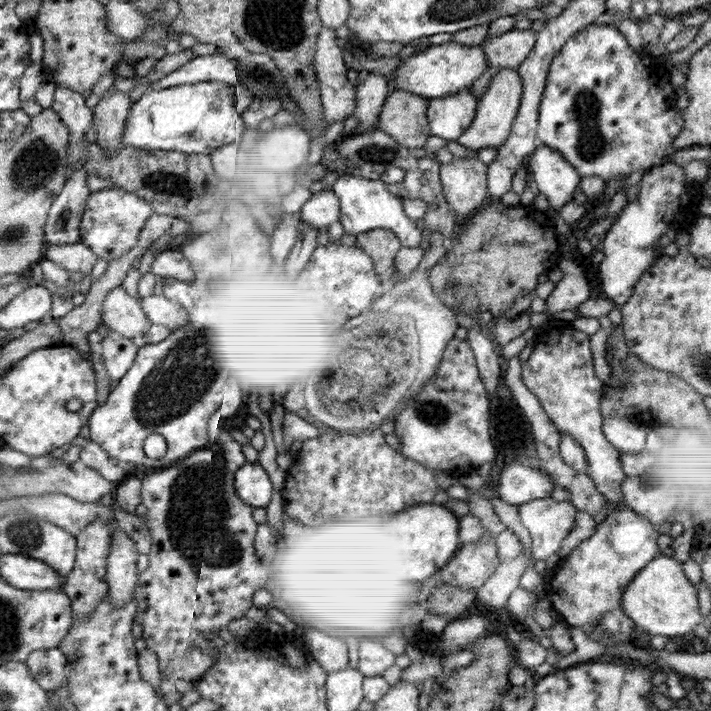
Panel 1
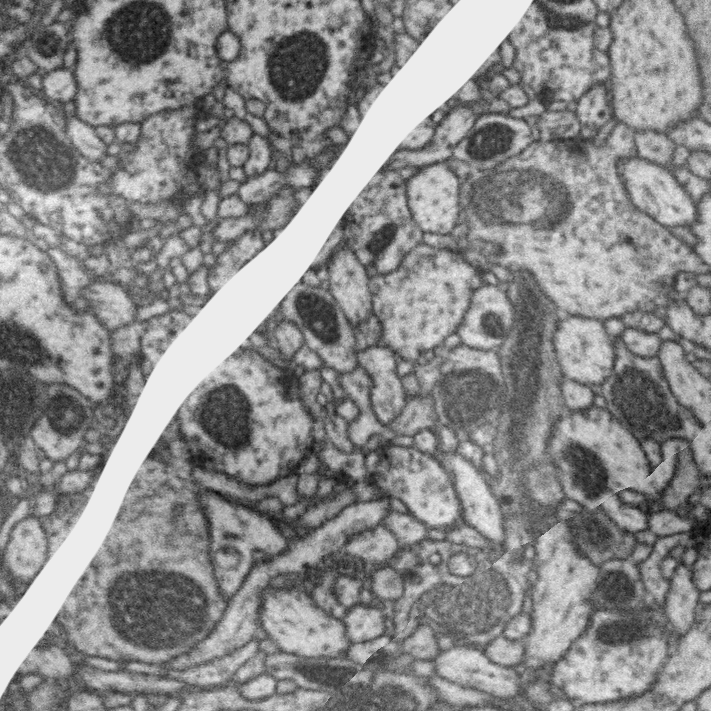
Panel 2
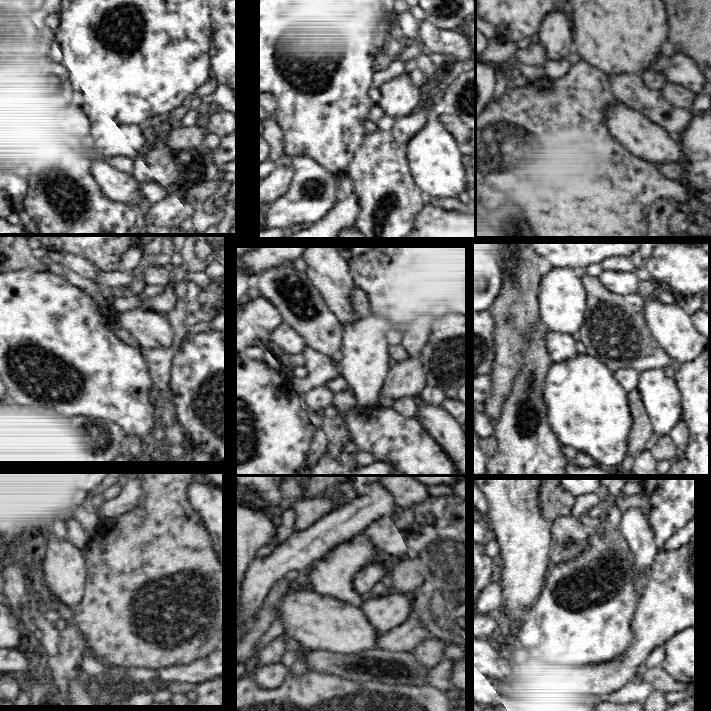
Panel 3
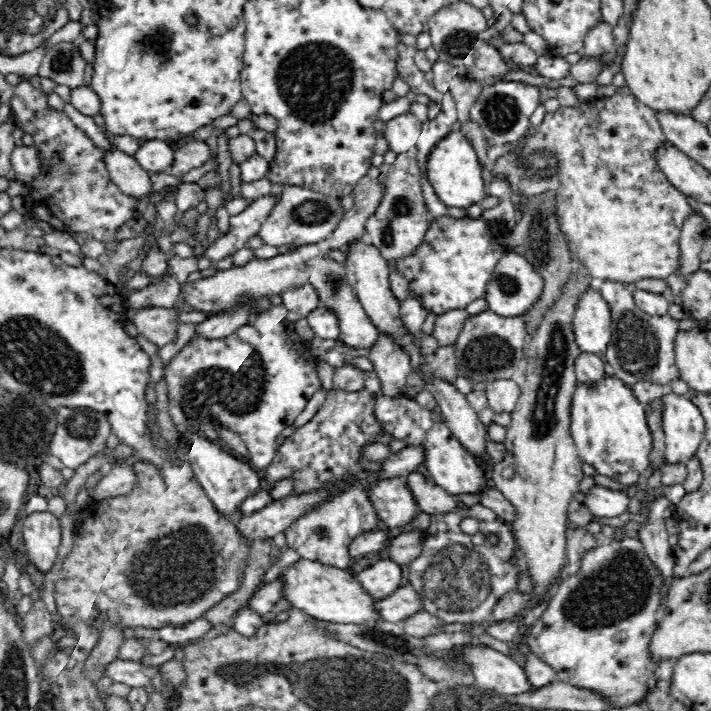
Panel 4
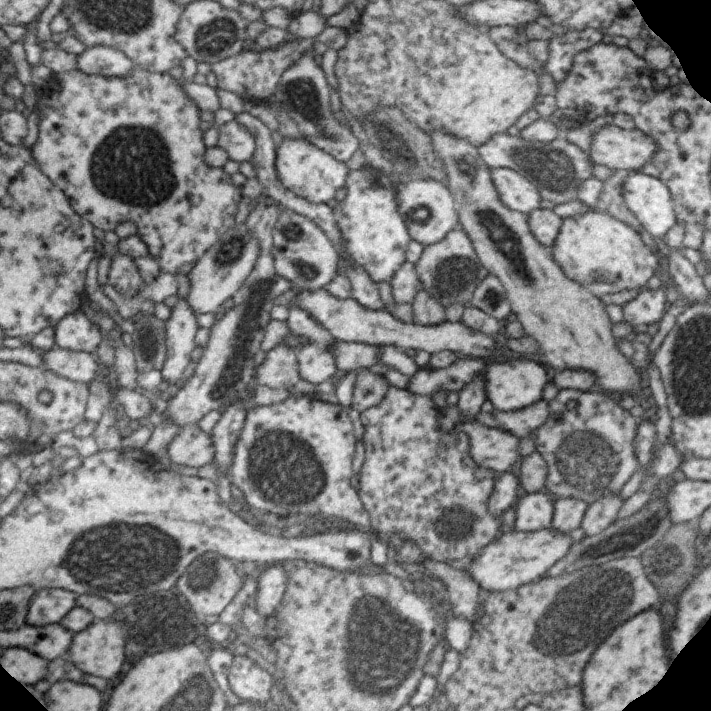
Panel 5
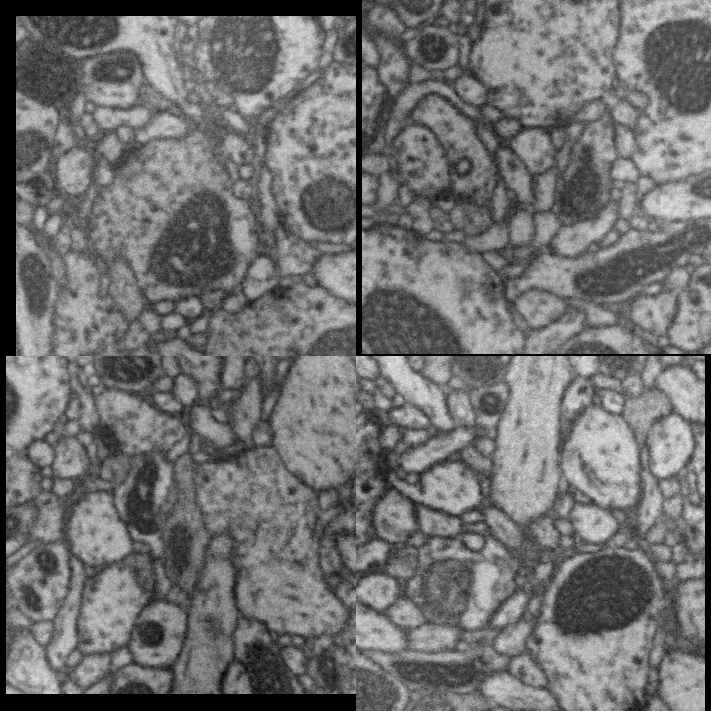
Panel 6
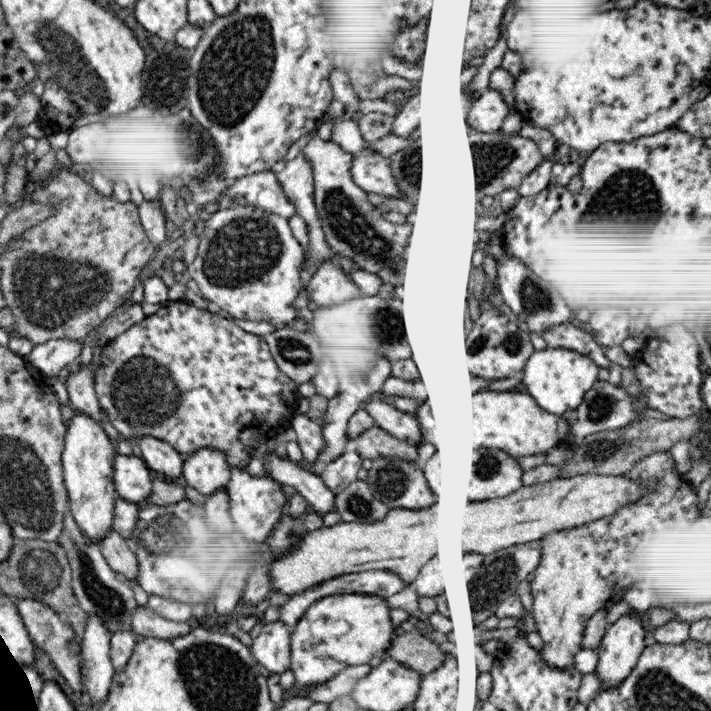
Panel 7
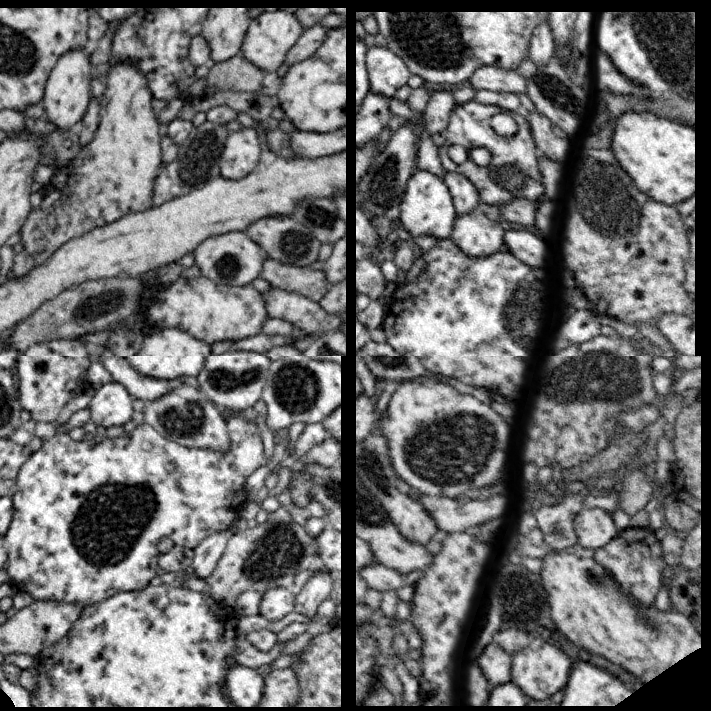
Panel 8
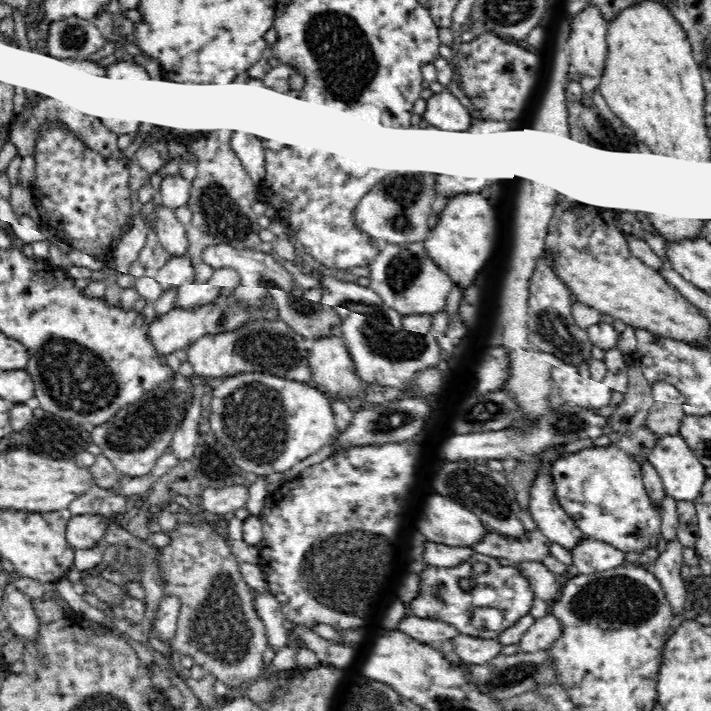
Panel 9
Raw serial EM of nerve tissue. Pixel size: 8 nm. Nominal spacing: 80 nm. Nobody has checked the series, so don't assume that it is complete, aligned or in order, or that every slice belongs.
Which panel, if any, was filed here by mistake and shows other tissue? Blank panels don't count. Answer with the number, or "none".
1

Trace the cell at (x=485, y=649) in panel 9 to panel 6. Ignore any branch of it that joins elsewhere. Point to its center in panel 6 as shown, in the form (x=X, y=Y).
(x=433, y=636)

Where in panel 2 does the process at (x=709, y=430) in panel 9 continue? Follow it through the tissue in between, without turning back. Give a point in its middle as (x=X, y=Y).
(x=692, y=389)

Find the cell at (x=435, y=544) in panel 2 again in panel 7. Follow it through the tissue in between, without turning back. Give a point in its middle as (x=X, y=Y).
(x=172, y=545)

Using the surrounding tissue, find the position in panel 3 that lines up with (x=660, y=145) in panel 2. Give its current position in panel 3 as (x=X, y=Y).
(x=627, y=79)

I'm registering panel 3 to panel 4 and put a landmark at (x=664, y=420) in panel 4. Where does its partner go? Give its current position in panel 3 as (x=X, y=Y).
(x=646, y=398)

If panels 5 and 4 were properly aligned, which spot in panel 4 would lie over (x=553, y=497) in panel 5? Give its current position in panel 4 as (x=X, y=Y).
(x=412, y=579)

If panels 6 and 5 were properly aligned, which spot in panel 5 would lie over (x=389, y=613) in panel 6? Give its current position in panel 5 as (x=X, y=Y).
(x=562, y=516)

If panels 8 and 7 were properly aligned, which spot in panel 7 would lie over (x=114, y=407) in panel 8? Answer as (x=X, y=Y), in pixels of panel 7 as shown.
(x=608, y=327)

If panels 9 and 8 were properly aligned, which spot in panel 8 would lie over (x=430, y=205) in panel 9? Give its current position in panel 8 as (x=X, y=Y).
(x=162, y=386)

